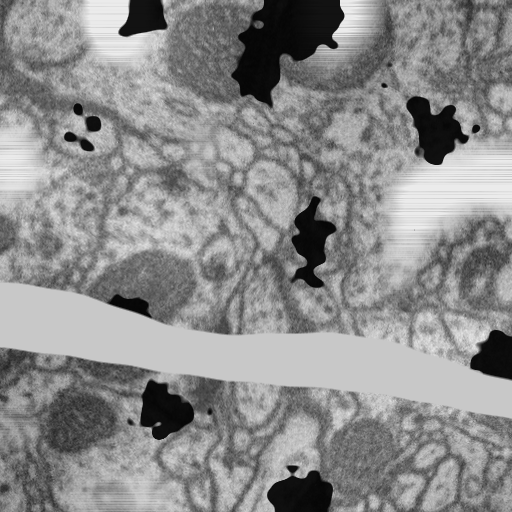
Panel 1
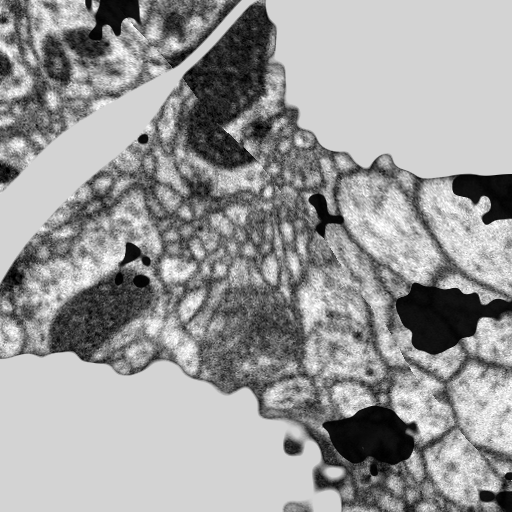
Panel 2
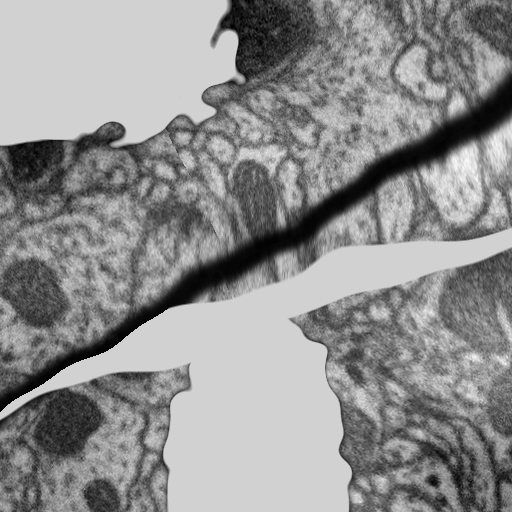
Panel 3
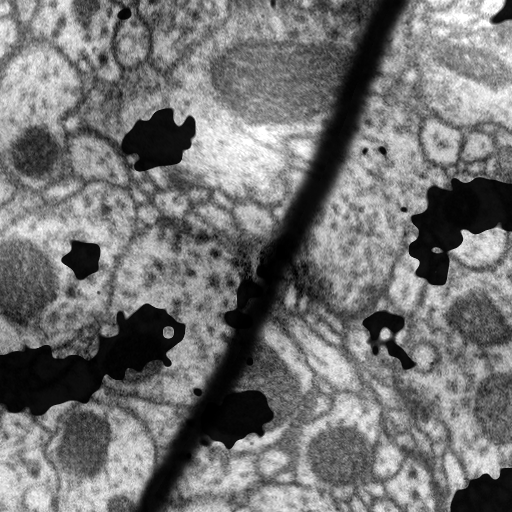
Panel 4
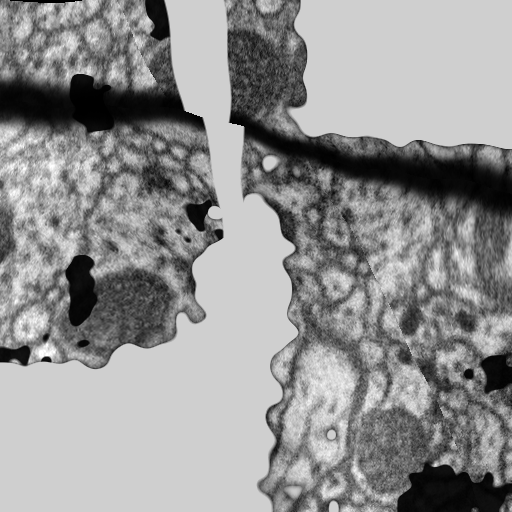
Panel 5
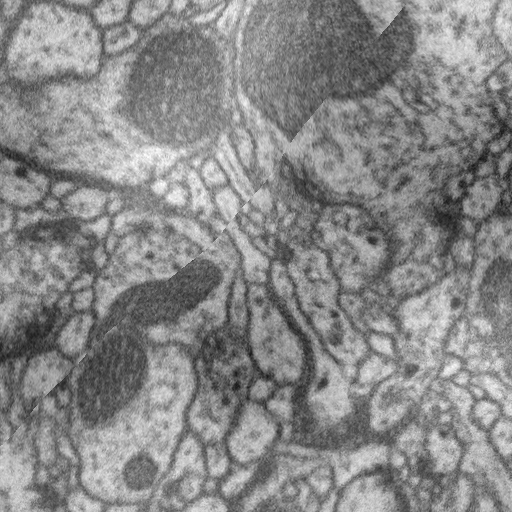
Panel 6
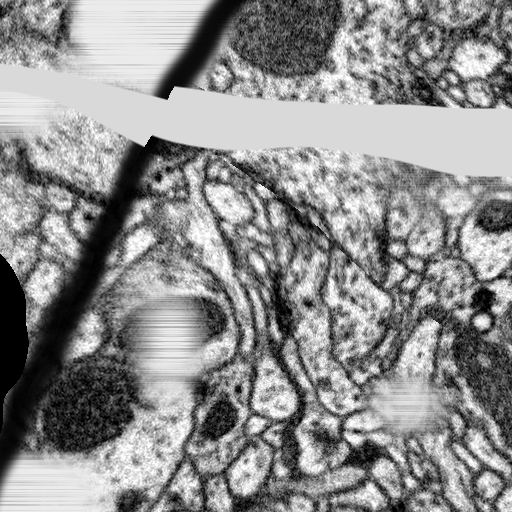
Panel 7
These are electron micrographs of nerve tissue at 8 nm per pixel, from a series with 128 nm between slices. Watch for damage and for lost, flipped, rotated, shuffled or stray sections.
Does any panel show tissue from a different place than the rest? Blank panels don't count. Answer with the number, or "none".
2

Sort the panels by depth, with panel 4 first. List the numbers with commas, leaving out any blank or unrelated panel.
4, 3, 5, 1, 6, 7

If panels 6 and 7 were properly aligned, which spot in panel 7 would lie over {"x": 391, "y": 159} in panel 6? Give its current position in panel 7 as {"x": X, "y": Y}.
{"x": 338, "y": 176}

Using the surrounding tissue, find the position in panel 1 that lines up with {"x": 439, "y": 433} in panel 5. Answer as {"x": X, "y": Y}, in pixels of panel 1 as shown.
{"x": 400, "y": 438}

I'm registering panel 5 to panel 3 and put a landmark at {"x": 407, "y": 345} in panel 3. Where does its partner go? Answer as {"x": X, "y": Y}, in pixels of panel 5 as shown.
{"x": 446, "y": 324}

